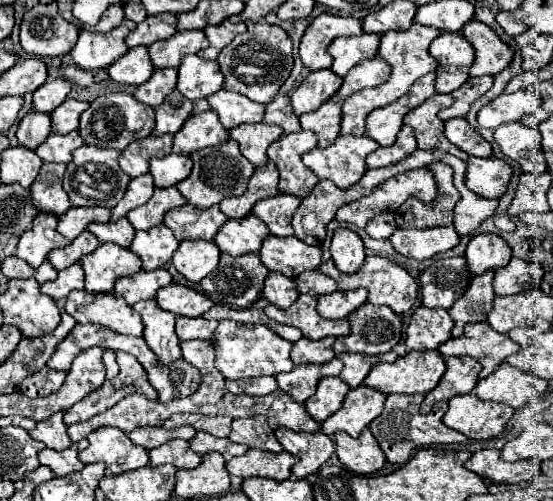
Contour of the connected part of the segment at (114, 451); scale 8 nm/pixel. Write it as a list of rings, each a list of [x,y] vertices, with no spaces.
[[[100,427],[88,435],[88,447],[78,453],[82,463],[106,463],[106,471],[120,475],[124,471],[140,469],[148,465],[148,451],[134,445],[128,435],[116,427]]]

